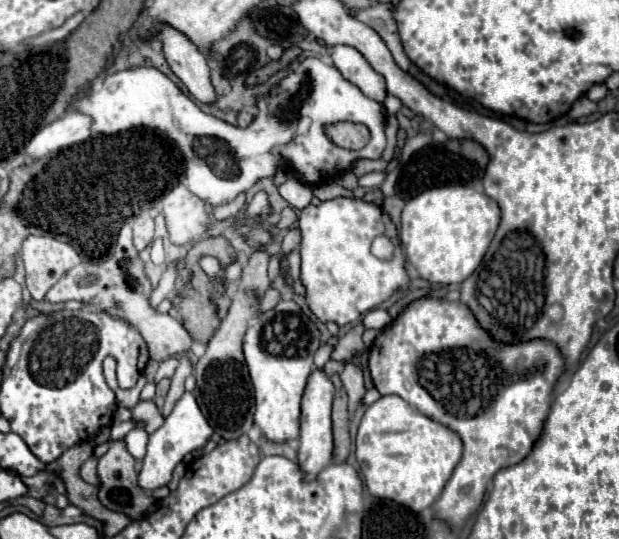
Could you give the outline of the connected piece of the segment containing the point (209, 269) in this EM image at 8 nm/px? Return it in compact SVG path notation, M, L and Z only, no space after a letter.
M202 256L202 258L200 258L200 268L208 274L210 282L214 282L216 274L220 272L220 262L218 262L218 258L214 258L214 256Z

